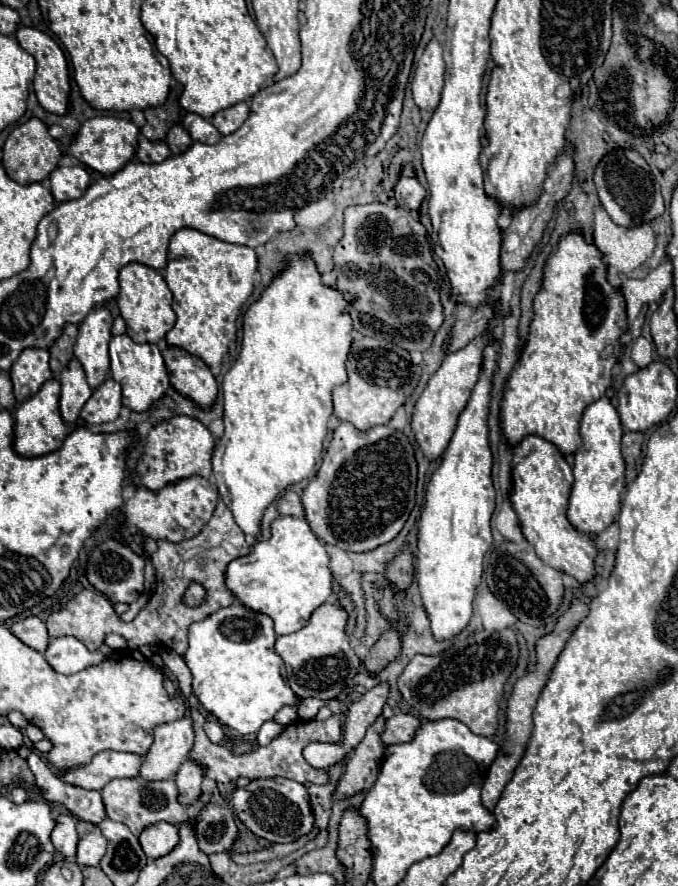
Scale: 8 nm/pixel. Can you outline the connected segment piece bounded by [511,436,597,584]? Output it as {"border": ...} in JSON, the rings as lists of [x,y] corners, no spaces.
{"border":[[[527,436],[519,446],[513,448],[511,478],[513,478],[511,488],[513,508],[519,516],[523,536],[535,548],[537,556],[547,566],[577,578],[581,584],[593,580],[597,558],[597,548],[593,542],[595,538],[593,534],[577,532],[567,520],[573,474],[565,456],[551,442],[539,436]]]}

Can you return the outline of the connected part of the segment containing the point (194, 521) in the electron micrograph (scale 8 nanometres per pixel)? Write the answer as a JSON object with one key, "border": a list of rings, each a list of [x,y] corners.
{"border":[[[201,476],[183,478],[157,492],[145,486],[139,486],[135,496],[125,502],[127,520],[125,520],[123,536],[139,556],[143,556],[143,538],[169,540],[169,542],[189,540],[191,536],[197,536],[201,528],[209,522],[217,506],[217,500],[219,500],[219,494],[217,494],[215,482]]]}

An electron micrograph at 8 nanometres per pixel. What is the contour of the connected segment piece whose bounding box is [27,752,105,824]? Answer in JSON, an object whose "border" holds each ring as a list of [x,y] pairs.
{"border":[[[35,752],[29,754],[27,764],[29,764],[31,772],[35,774],[37,786],[41,788],[43,796],[49,802],[57,802],[57,804],[65,806],[73,816],[77,816],[79,820],[85,820],[85,822],[99,824],[99,820],[103,820],[105,806],[103,806],[99,792],[77,788],[77,786],[63,782],[61,778],[51,774],[47,764]]]}

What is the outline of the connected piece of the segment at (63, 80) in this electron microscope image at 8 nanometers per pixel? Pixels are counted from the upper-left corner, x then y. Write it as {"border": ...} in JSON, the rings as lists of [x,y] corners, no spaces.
{"border":[[[21,26],[15,34],[17,42],[21,44],[21,48],[25,52],[29,52],[35,62],[37,62],[37,74],[35,74],[35,80],[33,80],[33,86],[35,86],[35,94],[37,94],[37,100],[39,104],[51,112],[51,114],[59,114],[59,116],[65,116],[67,110],[69,110],[69,92],[71,92],[71,84],[69,84],[69,70],[67,70],[67,60],[65,60],[65,54],[63,50],[57,46],[57,42],[53,38],[49,38],[47,34],[35,30],[35,28],[27,28],[27,26]]]}

